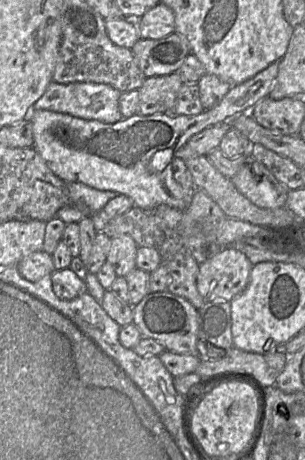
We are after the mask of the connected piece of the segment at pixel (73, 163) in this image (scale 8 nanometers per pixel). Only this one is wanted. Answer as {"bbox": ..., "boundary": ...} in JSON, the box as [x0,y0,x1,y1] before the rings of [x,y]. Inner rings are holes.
{"bbox":[29,62,278,212],"boundary":[[[278,62],[271,63],[254,77],[232,86],[215,107],[193,116],[176,116],[167,113],[148,116],[136,114],[123,118],[117,123],[107,124],[48,110],[34,110],[29,114],[33,130],[33,149],[54,175],[65,183],[82,183],[96,190],[113,191],[119,195],[125,195],[133,201],[134,206],[144,211],[152,211],[160,205],[166,205],[184,212],[191,203],[194,191],[185,191],[173,178],[172,160],[176,157],[176,153],[191,137],[201,131],[222,123],[227,118],[249,113],[259,100],[268,97],[277,74]]]}

